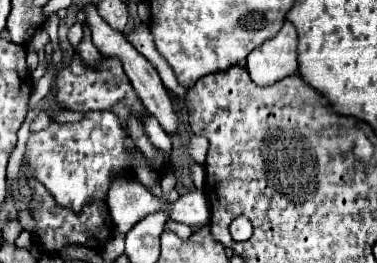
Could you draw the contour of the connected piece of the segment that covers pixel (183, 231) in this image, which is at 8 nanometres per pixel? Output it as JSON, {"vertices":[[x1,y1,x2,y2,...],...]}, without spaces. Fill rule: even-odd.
{"vertices":[[168,219,165,224,165,230,171,230,171,232,175,232,179,238,183,238,183,240,187,240,191,234,193,234,193,228,191,226,185,226,185,224,177,224,177,222,173,222,173,220]]}

